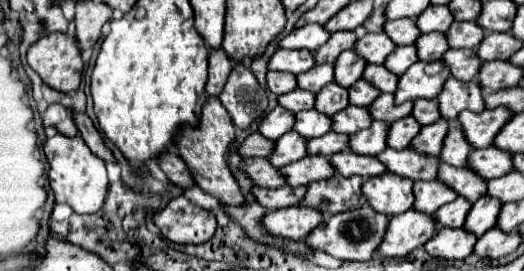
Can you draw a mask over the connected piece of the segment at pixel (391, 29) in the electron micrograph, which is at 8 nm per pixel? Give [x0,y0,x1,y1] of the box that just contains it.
[385,19,421,45]

